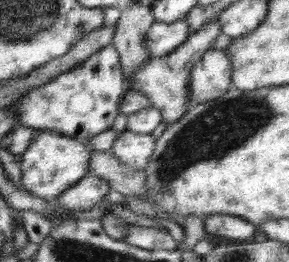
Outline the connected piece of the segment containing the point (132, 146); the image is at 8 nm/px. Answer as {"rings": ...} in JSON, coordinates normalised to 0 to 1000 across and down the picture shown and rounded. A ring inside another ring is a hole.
{"rings":[[[429,496],[401,519],[381,580],[464,649],[505,641],[533,588],[540,531],[522,511],[471,511]]]}

